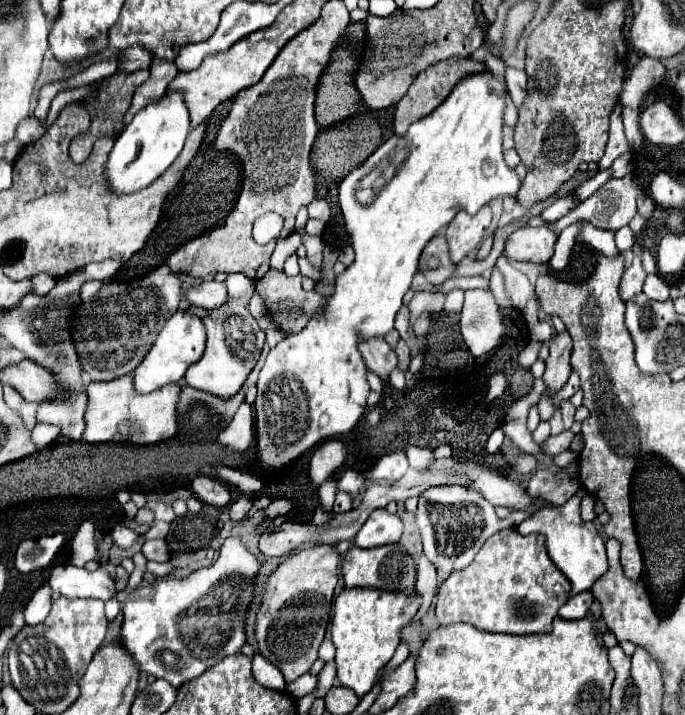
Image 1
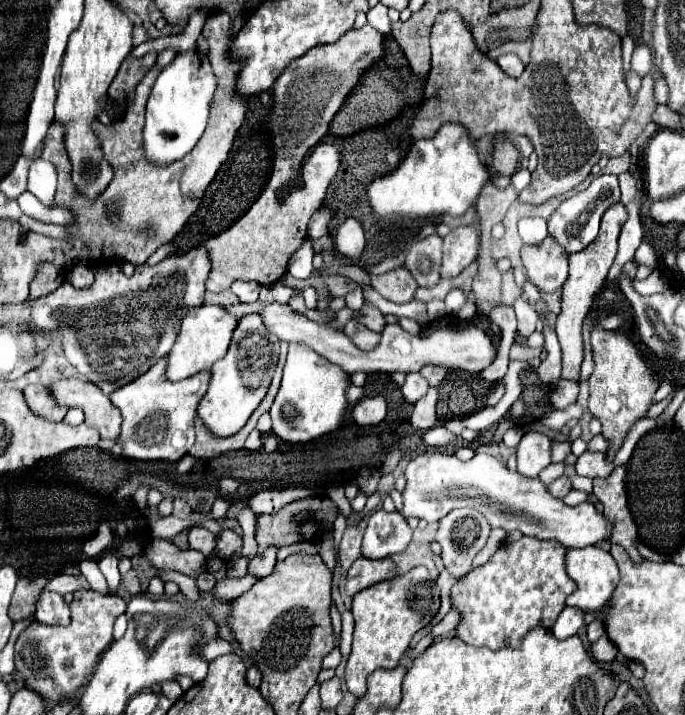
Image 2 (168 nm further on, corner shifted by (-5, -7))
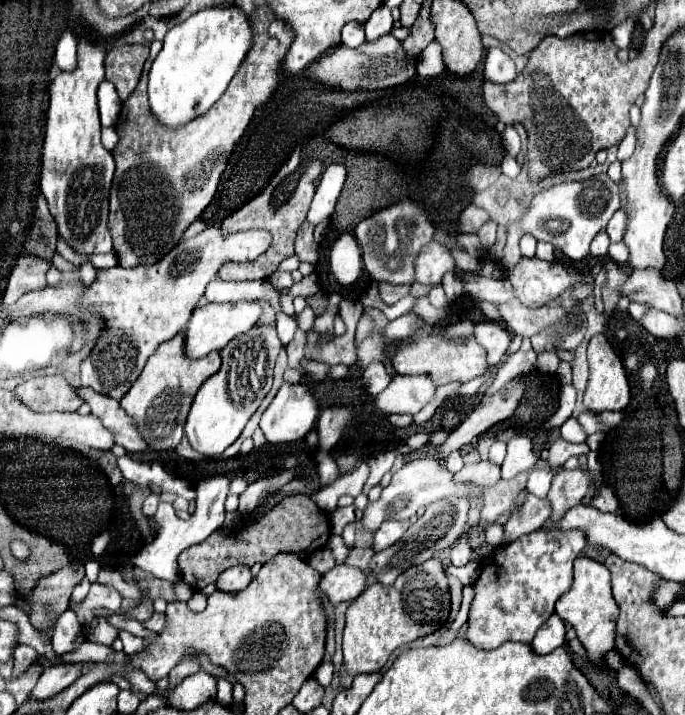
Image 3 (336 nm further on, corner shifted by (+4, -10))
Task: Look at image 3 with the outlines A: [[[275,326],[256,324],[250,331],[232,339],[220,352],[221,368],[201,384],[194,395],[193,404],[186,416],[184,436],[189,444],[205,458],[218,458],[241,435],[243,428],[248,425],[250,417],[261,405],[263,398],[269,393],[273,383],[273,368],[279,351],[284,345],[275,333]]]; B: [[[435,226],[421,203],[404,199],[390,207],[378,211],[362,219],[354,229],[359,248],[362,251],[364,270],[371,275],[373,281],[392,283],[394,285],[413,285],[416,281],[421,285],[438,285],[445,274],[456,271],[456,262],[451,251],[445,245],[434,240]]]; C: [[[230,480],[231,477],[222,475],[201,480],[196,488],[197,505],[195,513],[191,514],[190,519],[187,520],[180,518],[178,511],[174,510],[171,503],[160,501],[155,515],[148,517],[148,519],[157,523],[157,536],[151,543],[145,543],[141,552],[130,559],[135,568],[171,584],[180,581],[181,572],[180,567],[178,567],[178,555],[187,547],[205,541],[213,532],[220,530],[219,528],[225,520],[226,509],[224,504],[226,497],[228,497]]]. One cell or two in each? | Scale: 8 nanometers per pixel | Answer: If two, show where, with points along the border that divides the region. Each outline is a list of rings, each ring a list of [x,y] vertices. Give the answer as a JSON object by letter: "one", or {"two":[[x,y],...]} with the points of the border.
{"A":"one","B":{"two":[[433,240],[417,254],[414,260],[414,278],[416,280]]},"C":"one"}

